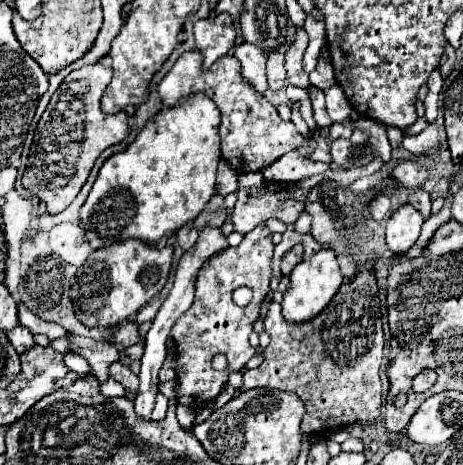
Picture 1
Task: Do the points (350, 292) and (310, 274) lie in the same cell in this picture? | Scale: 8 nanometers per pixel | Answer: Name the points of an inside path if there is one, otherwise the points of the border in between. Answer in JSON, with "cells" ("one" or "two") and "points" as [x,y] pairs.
{"cells":"two","points":[[313,319],[317,315],[322,314],[325,307],[334,299],[334,296],[339,292],[341,285],[344,283]]}

